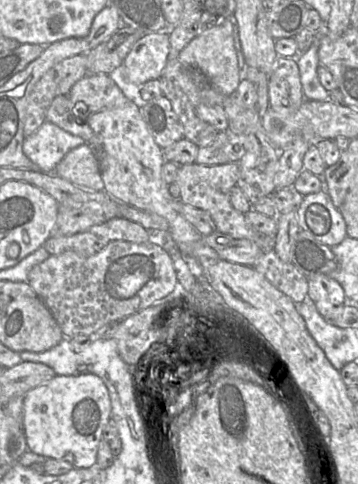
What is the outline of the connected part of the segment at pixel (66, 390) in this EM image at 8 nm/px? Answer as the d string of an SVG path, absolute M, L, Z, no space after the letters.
M95 374L55 375L29 390L23 398L23 432L27 450L52 459L64 459L75 468L96 464L102 432L111 418L109 392Z

